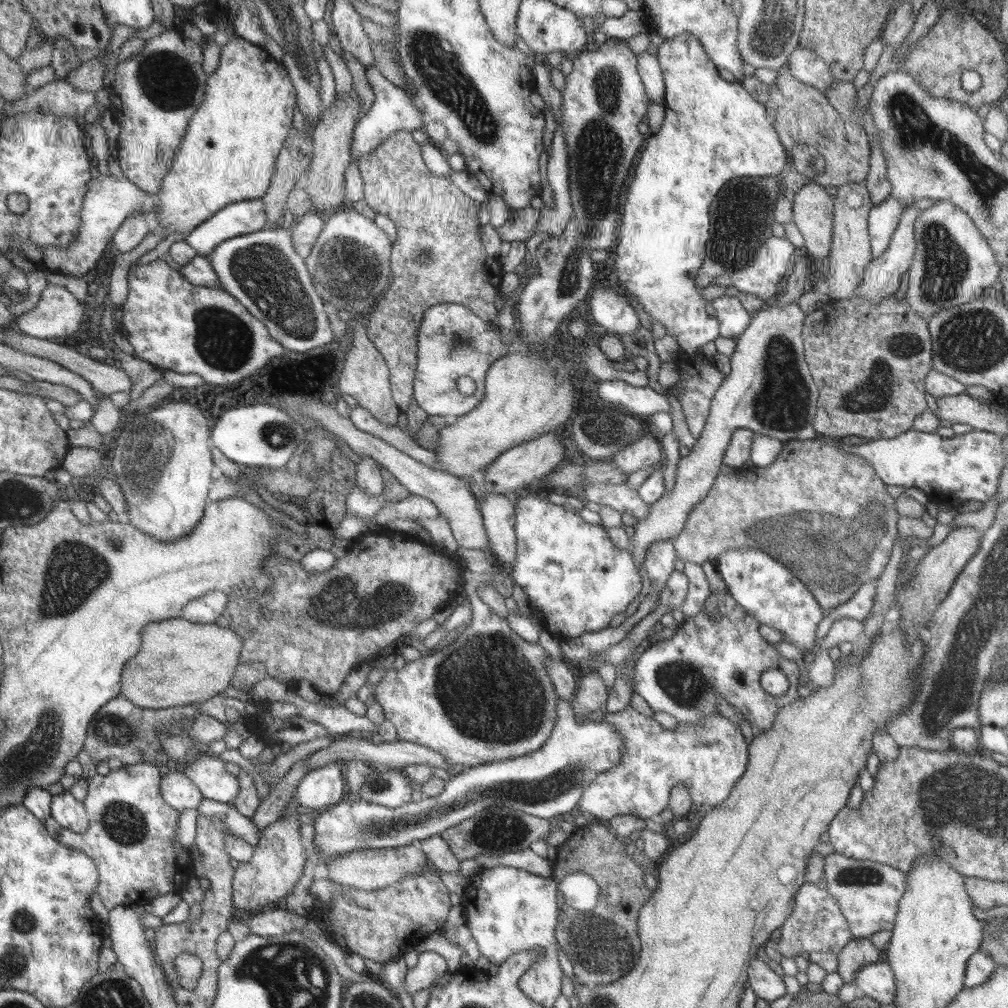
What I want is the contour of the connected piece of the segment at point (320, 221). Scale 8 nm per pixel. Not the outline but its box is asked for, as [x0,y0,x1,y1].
[291,212,325,258]

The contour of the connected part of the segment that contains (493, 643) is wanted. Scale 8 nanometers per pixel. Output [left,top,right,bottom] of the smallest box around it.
[373,570,557,778]

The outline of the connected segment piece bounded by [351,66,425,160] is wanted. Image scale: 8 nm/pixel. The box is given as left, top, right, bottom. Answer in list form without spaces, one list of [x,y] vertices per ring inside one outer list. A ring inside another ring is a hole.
[[[365,68],[365,76],[367,76],[367,82],[371,84],[371,90],[375,94],[375,100],[371,102],[371,108],[369,112],[365,112],[361,118],[359,118],[359,124],[355,124],[355,130],[353,130],[353,142],[351,142],[351,158],[353,160],[359,160],[359,158],[367,158],[371,156],[371,152],[375,148],[379,148],[391,134],[395,132],[413,132],[413,130],[419,130],[421,124],[425,122],[425,116],[423,116],[423,110],[419,106],[419,100],[417,96],[409,96],[405,94],[403,88],[391,84],[383,74],[379,74],[377,68]]]

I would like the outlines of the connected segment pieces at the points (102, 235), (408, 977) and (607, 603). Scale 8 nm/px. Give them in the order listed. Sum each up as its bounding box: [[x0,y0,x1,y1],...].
[[13,176,155,276],[403,952,447,994],[509,492,641,638]]

